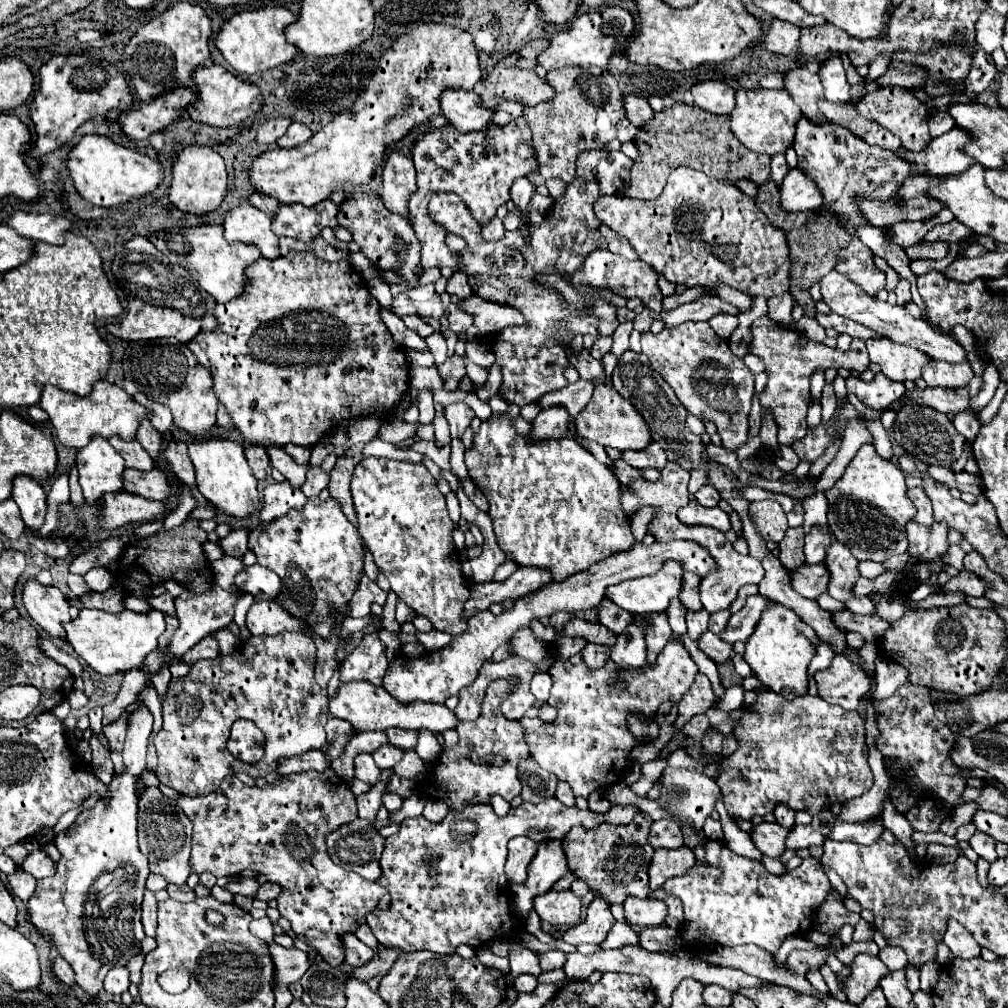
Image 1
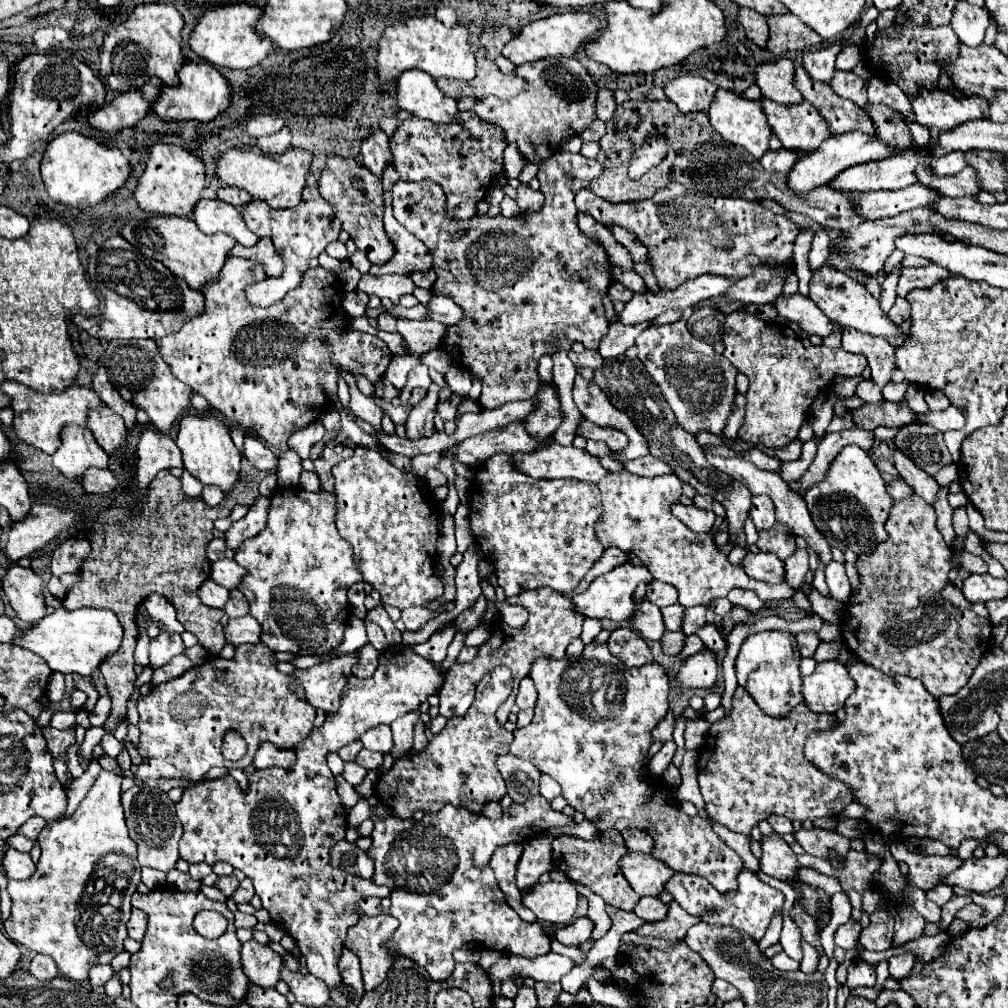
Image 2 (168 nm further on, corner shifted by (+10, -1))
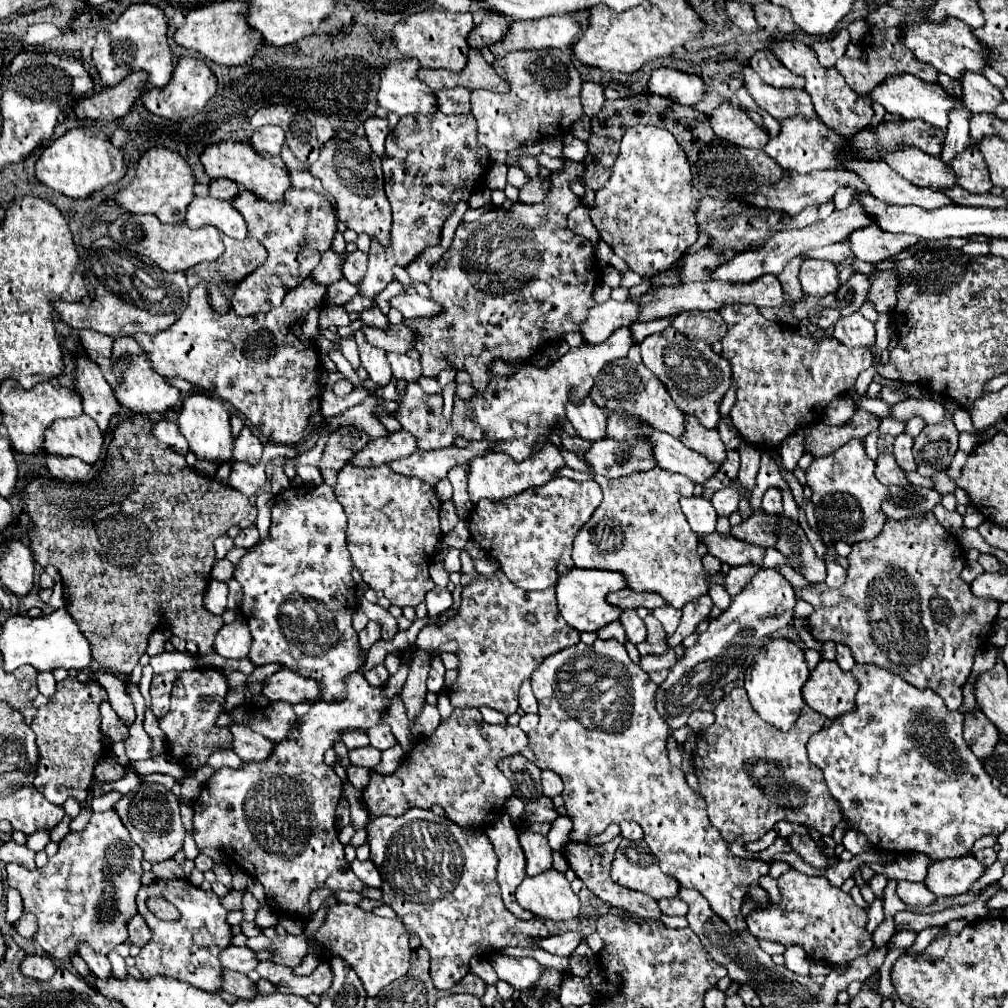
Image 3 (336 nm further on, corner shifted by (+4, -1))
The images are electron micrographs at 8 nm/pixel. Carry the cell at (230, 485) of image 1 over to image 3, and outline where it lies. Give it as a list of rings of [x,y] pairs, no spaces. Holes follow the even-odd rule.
[[[200,393],[186,397],[182,401],[178,427],[180,427],[180,433],[186,437],[190,449],[196,453],[198,459],[218,461],[218,463],[230,461],[234,437],[232,437],[232,431],[230,431],[230,411],[222,401],[212,399],[208,395],[200,395]]]

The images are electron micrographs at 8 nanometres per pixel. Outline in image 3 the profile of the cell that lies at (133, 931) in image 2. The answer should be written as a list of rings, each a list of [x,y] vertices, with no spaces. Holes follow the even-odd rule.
[[[134,915],[128,923],[128,941],[136,947],[144,947],[150,941],[150,929],[142,915]]]

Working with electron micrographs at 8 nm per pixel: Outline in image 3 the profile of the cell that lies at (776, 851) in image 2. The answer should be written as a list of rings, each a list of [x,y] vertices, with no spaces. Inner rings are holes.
[[[790,869],[778,879],[778,889],[782,901],[746,915],[748,931],[756,939],[776,941],[784,947],[800,945],[810,959],[828,961],[828,965],[852,961],[874,947],[872,933],[866,929],[868,911],[858,907],[848,893],[830,885],[826,877],[806,877]]]

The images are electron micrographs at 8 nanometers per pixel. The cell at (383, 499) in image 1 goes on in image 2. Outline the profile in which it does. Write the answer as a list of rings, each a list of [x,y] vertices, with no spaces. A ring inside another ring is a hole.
[[[356,447],[350,459],[340,461],[332,475],[336,479],[336,527],[340,535],[352,545],[354,559],[358,569],[382,597],[384,605],[392,605],[398,609],[406,607],[428,607],[432,601],[440,599],[444,593],[444,585],[436,575],[436,539],[438,539],[438,517],[440,507],[434,505],[432,493],[426,487],[424,479],[410,471],[396,469],[390,461],[386,461],[378,451],[370,447]]]

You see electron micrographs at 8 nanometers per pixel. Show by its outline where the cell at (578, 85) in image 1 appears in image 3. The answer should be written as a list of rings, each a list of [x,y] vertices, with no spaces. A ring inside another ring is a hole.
[[[532,49],[532,51],[510,51],[510,55],[504,55],[504,57],[496,57],[494,61],[492,61],[492,69],[502,77],[502,79],[506,79],[508,81],[508,85],[510,85],[510,91],[508,93],[504,93],[504,95],[500,95],[500,93],[488,93],[488,91],[472,91],[472,115],[476,117],[476,123],[478,123],[478,143],[482,143],[486,149],[490,149],[490,151],[512,151],[512,149],[516,149],[518,147],[518,143],[526,143],[526,141],[542,141],[546,135],[550,137],[550,135],[560,135],[560,133],[566,133],[568,129],[570,129],[570,125],[576,121],[576,119],[580,119],[580,115],[582,115],[582,103],[580,103],[580,87],[582,87],[582,77],[580,77],[580,73],[578,73],[578,69],[574,67],[574,63],[572,63],[572,57],[570,57],[570,53],[566,53],[566,51],[560,51],[560,49]]]

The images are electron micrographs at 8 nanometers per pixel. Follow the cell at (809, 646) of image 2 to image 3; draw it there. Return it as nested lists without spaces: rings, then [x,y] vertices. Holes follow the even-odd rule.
[[[934,513],[902,521],[888,519],[878,537],[866,543],[854,543],[846,559],[848,577],[842,587],[830,589],[826,583],[794,587],[798,599],[804,599],[814,607],[814,613],[810,615],[812,635],[820,641],[832,639],[850,647],[856,663],[886,667],[914,687],[938,693],[948,709],[958,709],[962,705],[962,687],[972,671],[974,653],[988,641],[1000,603],[976,597],[970,591],[970,585],[960,579],[966,555],[956,537],[936,521]]]

